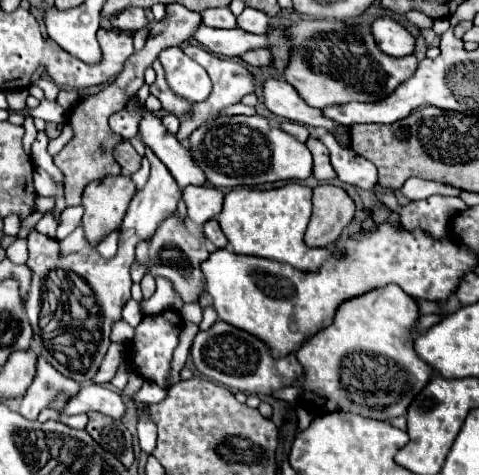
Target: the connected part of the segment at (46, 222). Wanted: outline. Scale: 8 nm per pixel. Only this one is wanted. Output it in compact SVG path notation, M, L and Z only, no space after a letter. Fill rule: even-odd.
M47 212L39 222L37 222L37 226L35 226L41 234L45 234L47 238L55 238L55 232L57 232L57 222L55 222L55 218L53 218L53 214L51 212Z

